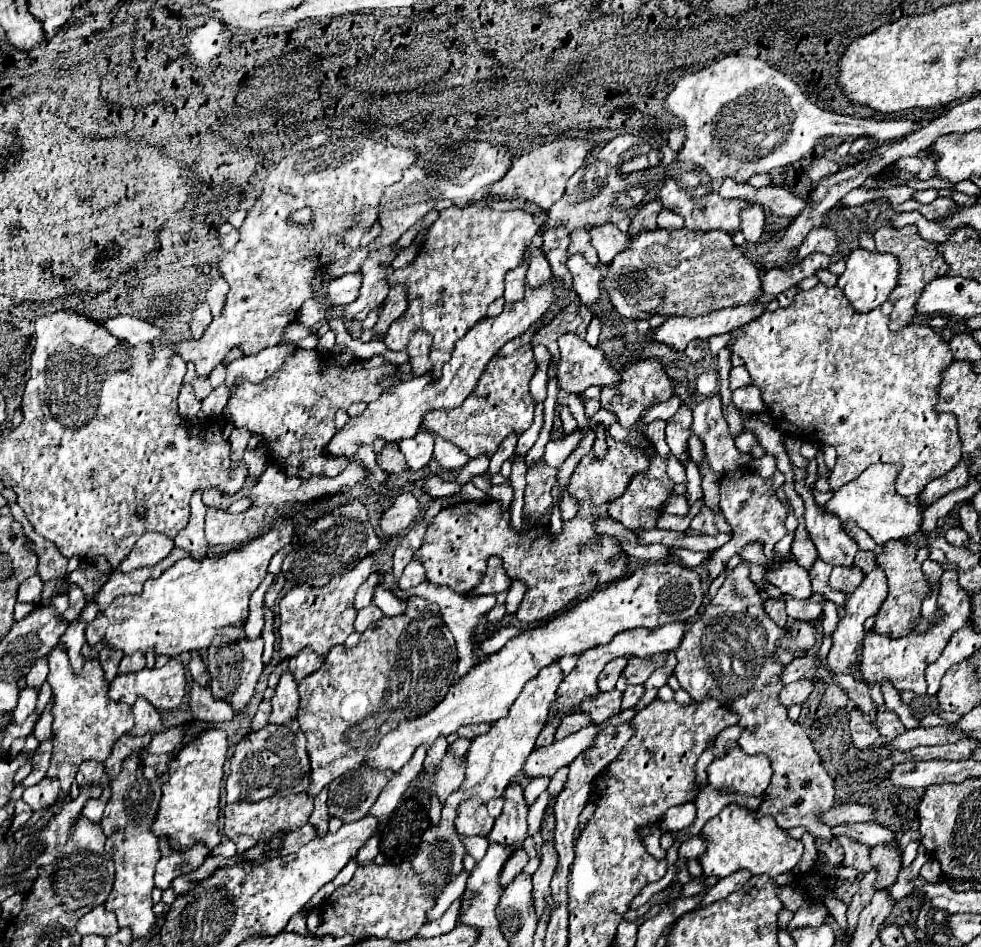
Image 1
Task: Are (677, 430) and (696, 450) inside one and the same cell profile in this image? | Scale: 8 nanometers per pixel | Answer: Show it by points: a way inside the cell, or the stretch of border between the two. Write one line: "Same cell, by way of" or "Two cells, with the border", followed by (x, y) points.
Two cells, with the border (691, 430), (689, 432), (690, 437), (688, 440), (688, 448), (690, 451), (691, 461)

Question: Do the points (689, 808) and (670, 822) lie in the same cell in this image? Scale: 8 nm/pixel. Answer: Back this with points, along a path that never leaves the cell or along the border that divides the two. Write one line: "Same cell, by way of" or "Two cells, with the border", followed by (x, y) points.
Same cell, by way of (681, 820)

